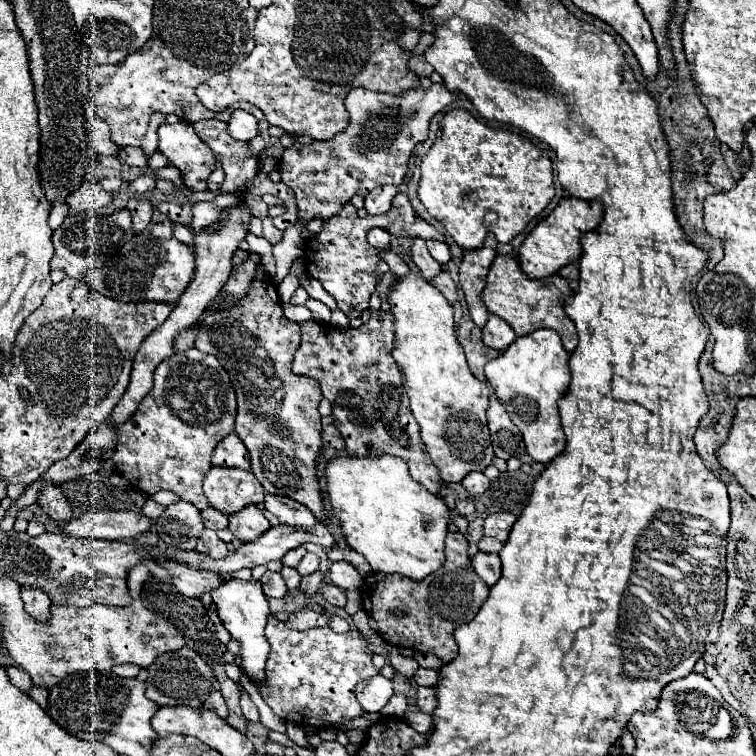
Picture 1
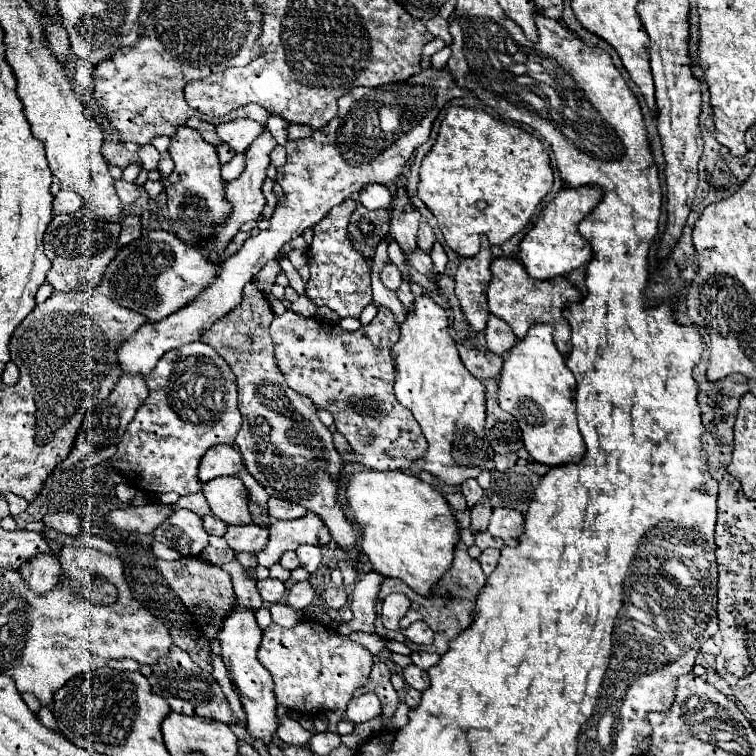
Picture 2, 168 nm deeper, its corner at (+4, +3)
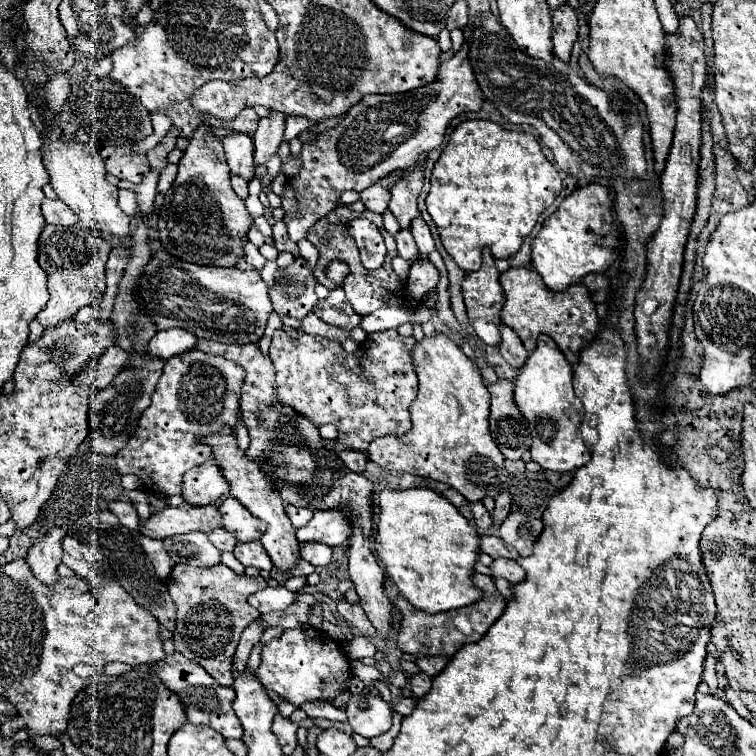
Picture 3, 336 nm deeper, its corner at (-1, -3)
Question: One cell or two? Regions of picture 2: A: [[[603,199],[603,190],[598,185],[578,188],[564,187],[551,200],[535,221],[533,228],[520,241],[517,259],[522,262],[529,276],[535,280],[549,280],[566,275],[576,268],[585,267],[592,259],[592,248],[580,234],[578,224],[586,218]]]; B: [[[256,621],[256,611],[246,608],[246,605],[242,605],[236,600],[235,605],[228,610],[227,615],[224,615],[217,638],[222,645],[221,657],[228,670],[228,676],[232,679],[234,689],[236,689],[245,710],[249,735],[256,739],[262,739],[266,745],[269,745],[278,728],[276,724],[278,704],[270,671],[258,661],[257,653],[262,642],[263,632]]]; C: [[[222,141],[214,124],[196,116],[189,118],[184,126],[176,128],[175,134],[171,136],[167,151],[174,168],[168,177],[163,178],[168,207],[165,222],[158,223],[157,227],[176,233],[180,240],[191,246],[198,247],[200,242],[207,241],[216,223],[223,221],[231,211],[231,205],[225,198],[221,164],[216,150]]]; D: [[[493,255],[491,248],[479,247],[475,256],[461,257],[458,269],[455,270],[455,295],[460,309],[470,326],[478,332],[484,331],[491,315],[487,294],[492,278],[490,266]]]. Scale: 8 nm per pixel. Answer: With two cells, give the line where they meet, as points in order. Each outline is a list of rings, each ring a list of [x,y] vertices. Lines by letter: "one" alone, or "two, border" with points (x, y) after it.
A: one
B: one
C: two, border (185, 125), (195, 129), (216, 148)
D: one

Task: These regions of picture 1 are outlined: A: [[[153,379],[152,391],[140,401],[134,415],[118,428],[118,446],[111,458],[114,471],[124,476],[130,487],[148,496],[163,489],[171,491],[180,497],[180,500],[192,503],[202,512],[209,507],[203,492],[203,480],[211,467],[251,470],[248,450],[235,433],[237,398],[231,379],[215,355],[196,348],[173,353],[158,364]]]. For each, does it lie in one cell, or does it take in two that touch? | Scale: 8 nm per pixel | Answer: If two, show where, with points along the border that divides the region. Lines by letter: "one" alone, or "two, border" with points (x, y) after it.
A: two, border (234, 432), (230, 432), (213, 449), (210, 459), (213, 466)

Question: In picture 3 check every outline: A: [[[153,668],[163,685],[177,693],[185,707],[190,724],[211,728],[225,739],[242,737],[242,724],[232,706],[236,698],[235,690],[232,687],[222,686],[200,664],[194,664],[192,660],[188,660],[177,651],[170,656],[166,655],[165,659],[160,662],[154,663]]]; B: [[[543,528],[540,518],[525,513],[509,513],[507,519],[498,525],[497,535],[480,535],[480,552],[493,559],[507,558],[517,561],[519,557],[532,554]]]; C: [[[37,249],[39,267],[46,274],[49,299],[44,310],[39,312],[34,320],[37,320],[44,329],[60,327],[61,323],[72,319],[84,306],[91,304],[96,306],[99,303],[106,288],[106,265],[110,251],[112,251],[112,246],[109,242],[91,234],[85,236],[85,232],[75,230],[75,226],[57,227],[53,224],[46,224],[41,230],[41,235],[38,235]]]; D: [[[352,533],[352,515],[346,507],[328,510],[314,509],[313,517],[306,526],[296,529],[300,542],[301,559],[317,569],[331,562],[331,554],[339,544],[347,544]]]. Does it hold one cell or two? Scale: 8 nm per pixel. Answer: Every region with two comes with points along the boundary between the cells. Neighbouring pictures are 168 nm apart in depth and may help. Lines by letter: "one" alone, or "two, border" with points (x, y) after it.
A: one
B: two, border (497, 536), (510, 544), (519, 556)
C: one
D: two, border (300, 543), (310, 540), (322, 541), (333, 550)

